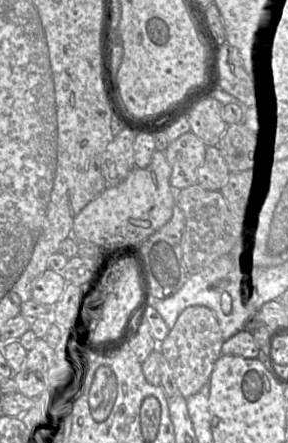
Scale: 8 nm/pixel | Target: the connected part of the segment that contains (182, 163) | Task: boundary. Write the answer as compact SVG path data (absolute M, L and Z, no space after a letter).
M192 132L169 143L164 153L172 168L170 184L175 190L197 184L197 171L204 162L206 148Z

